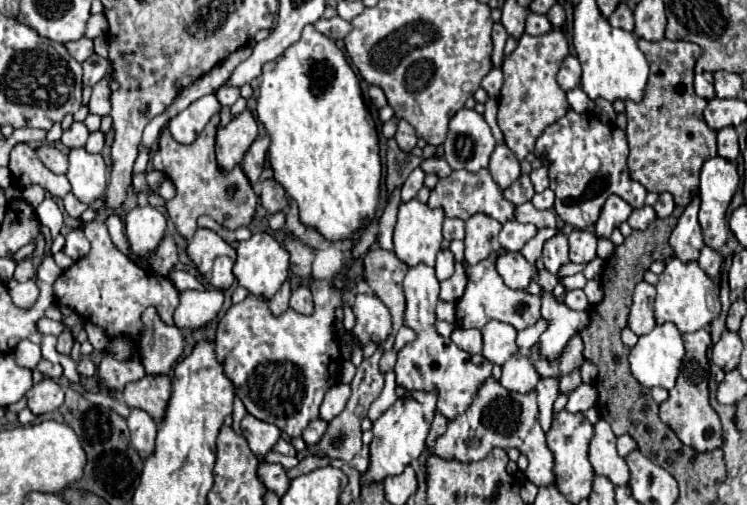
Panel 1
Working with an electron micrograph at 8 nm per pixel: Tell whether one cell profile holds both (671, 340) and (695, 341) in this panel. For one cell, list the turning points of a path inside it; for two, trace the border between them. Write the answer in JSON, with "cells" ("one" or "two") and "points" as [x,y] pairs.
{"cells":"two","points":[[669,391],[676,385],[680,366],[685,356],[682,333]]}

